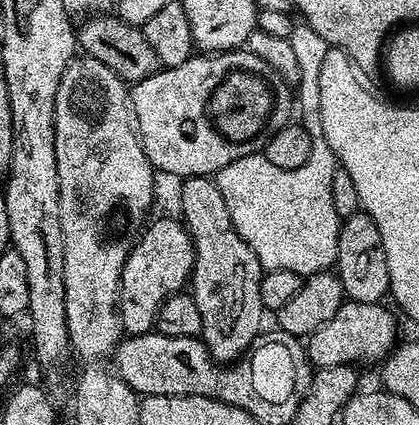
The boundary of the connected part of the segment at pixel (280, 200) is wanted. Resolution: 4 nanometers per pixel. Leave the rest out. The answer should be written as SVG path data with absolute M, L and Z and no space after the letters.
M304 22L293 27L289 41L295 49L295 58L299 61L300 81L296 85L295 96L299 101L300 123L311 134L311 158L307 158L303 166L287 170L267 162L264 154L248 156L231 162L231 166L223 166L223 170L216 172L215 179L225 201L229 203L229 213L235 230L241 235L243 242L251 246L262 269L291 270L304 278L317 272L330 271L337 263L342 217L335 214L335 202L331 202L331 178L337 173L339 165L337 155L333 153L331 146L327 146L327 138L323 138L323 118L319 114L319 70L323 66L323 54L327 54L329 45Z

